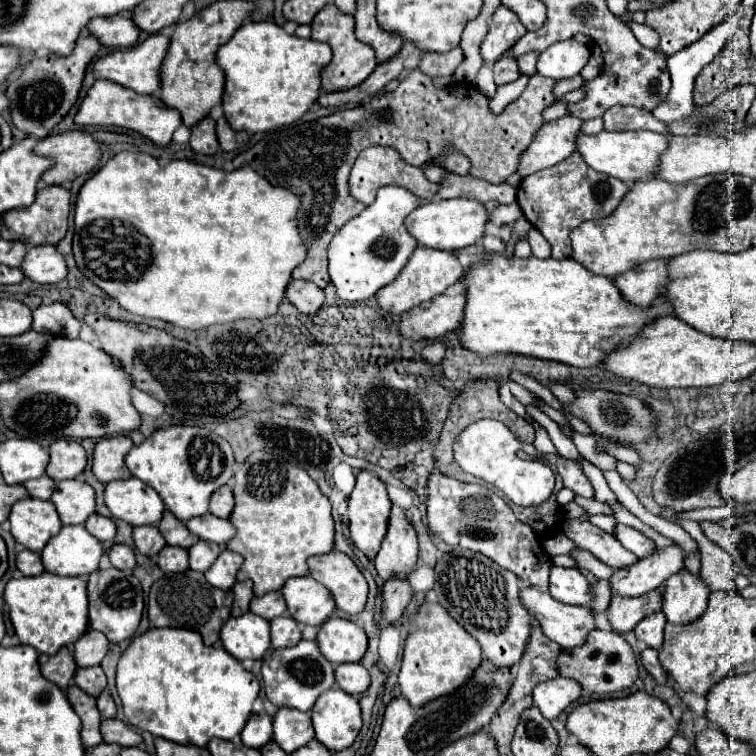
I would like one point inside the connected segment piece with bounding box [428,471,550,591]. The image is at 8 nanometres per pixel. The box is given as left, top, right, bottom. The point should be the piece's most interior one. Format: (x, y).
(469, 516)

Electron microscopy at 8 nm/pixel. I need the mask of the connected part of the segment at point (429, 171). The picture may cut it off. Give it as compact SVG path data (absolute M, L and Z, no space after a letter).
M432 163L432 165L424 167L424 173L426 173L426 177L428 177L431 182L438 183L438 181L442 181L442 179L444 179L444 175L446 175L448 171L446 171L444 167L440 167L440 165Z

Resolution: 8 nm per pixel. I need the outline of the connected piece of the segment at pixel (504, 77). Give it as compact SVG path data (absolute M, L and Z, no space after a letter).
M502 57L500 61L494 63L494 81L496 85L504 85L504 83L510 83L510 81L516 81L522 73L518 69L518 63L514 57Z

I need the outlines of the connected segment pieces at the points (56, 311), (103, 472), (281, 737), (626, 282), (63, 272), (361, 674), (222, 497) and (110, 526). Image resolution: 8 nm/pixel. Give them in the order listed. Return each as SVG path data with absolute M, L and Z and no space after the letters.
M60 301L42 303L38 309L34 309L32 317L34 317L32 329L36 333L52 333L56 337L68 337L68 339L76 339L80 335L82 327L80 321Z
M126 435L104 437L102 441L98 441L94 449L94 465L92 465L96 479L102 483L110 483L114 479L132 477L132 473L124 463L124 457L132 449L132 445L134 445L132 439Z
M282 707L274 717L274 741L290 755L314 739L310 713Z
M654 259L614 277L616 287L626 297L624 301L642 309L650 307L658 299L660 287L664 285L664 279L668 275L666 263L666 259Z
M38 245L32 247L22 265L22 273L26 279L34 283L58 283L68 275L68 267L64 257L56 251L54 245Z
M362 663L336 665L336 683L350 695L362 695L370 685L370 673Z
M224 485L212 495L210 513L214 513L220 519L228 519L232 509L234 509L234 495L232 495L232 489L228 485Z
M94 513L84 527L88 529L88 533L92 533L100 541L112 541L116 537L116 523L110 517L102 517Z

